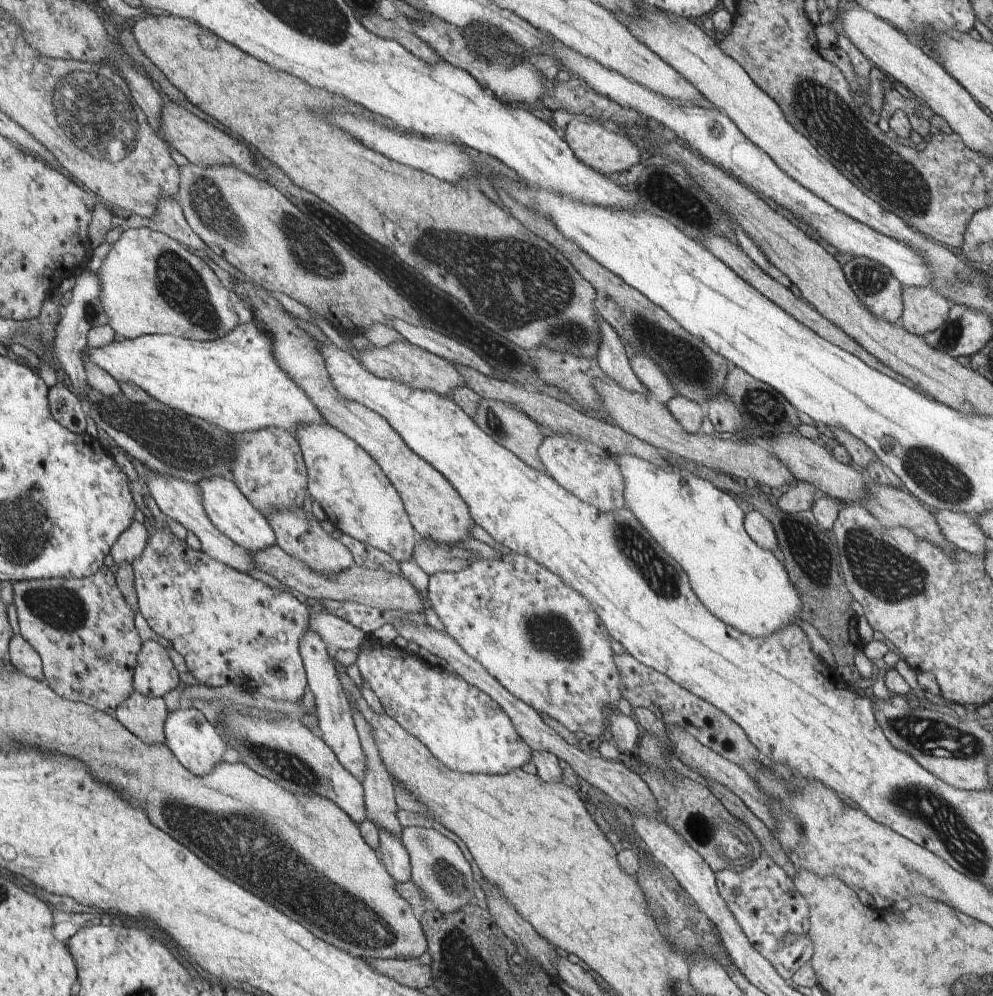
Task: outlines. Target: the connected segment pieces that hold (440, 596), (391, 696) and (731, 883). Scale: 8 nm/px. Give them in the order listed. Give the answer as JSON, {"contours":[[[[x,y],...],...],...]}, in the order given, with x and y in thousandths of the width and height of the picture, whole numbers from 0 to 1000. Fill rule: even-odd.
{"contours":[[[[518,554],[503,562],[477,560],[467,572],[432,577],[430,595],[437,614],[447,627],[447,635],[520,701],[562,723],[574,735],[584,733],[594,739],[607,737],[613,713],[619,712],[619,705],[626,700],[625,678],[616,663],[613,635],[590,599],[549,567]]],[[[404,645],[377,651],[372,649],[371,652],[361,653],[360,657],[358,667],[365,681],[371,683],[371,687],[378,694],[387,715],[400,723],[406,732],[421,739],[421,743],[425,743],[425,747],[451,771],[471,776],[507,778],[534,765],[533,747],[530,747],[529,742],[521,734],[509,712],[492,696],[487,697],[485,692],[479,693],[477,688],[469,685],[461,677],[451,677],[451,670],[436,670],[425,661],[413,658],[408,655]]],[[[768,857],[747,876],[735,872],[720,876],[720,887],[749,938],[759,952],[780,970],[790,984],[797,983],[808,970],[816,966],[819,946],[815,941],[817,926],[814,905],[775,858]],[[788,940],[800,940],[800,944],[792,946]]]]}

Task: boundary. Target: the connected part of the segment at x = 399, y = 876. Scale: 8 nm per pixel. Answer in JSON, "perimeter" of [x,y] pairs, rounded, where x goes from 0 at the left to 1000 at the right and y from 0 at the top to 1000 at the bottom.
{"perimeter":[[[381,830],[384,850],[383,862],[386,864],[389,876],[401,887],[410,887],[414,884],[414,863],[404,842],[396,840],[392,835]]]}

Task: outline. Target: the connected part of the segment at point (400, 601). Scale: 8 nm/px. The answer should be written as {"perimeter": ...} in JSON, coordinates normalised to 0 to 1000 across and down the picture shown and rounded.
{"perimeter":[[[278,545],[260,554],[252,552],[250,556],[260,572],[272,576],[272,578],[275,578],[280,584],[284,584],[290,590],[306,596],[312,605],[320,603],[354,603],[355,605],[365,605],[383,612],[427,613],[421,594],[407,578],[369,569],[365,570],[359,566],[338,576],[327,577],[313,571],[305,562],[292,558],[292,555],[289,555]]]}

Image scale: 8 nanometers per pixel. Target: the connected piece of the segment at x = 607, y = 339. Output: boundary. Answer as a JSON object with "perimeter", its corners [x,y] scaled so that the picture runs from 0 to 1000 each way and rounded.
{"perimeter":[[[604,314],[601,315],[601,324],[605,332],[601,360],[607,372],[629,391],[653,396],[652,391],[636,371],[628,343],[622,334]]]}

